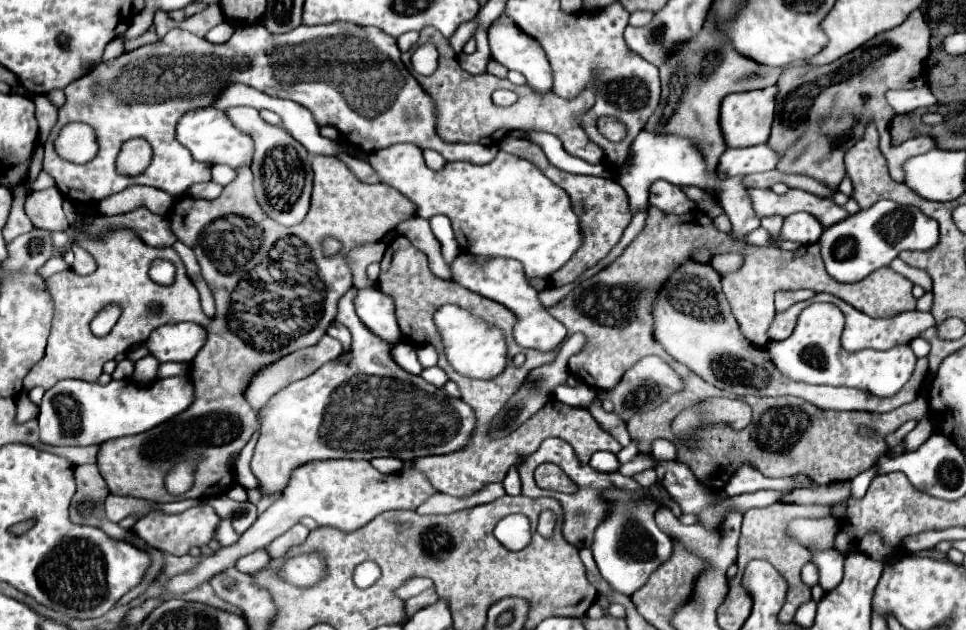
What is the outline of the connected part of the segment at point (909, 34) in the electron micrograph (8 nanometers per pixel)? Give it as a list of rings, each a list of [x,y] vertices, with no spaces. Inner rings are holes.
[[[914,9],[902,25],[876,35],[870,43],[840,57],[830,65],[822,67],[796,65],[784,69],[776,83],[778,87],[776,113],[774,113],[770,139],[766,141],[766,145],[774,149],[778,155],[779,162],[776,168],[788,174],[804,174],[808,177],[812,175],[816,181],[836,191],[846,175],[844,153],[856,141],[862,139],[868,123],[874,121],[880,135],[880,151],[888,161],[890,177],[894,181],[904,181],[902,163],[908,157],[934,149],[934,141],[930,137],[920,137],[920,139],[910,139],[900,147],[892,147],[888,125],[896,113],[910,113],[920,107],[938,105],[936,97],[930,93],[928,87],[918,87],[918,79],[920,85],[926,85],[922,73],[924,63],[926,66],[932,66],[935,62],[931,55],[928,56],[930,39],[931,32],[926,25],[924,13],[920,9]],[[888,89],[910,89],[910,91],[888,91]],[[884,95],[890,105],[886,103]]]

